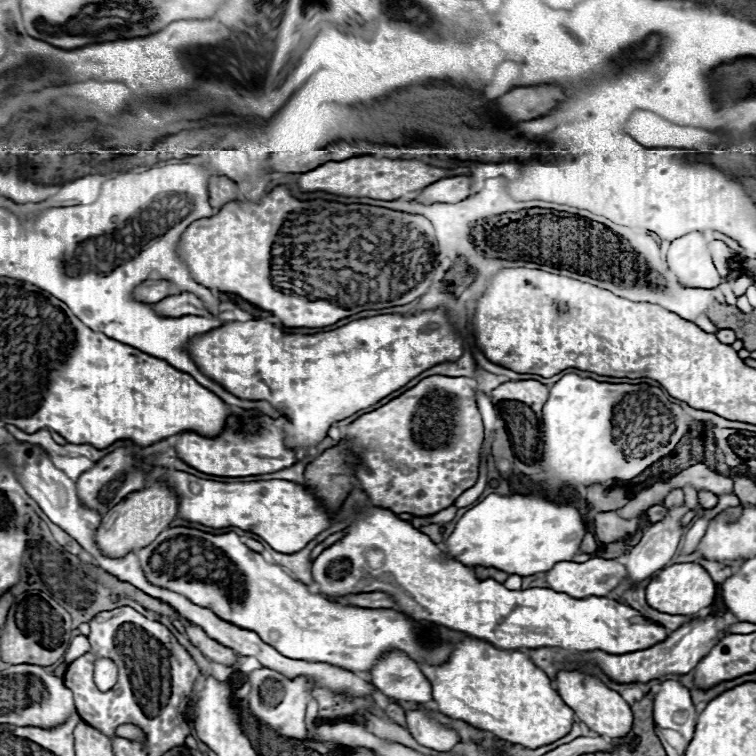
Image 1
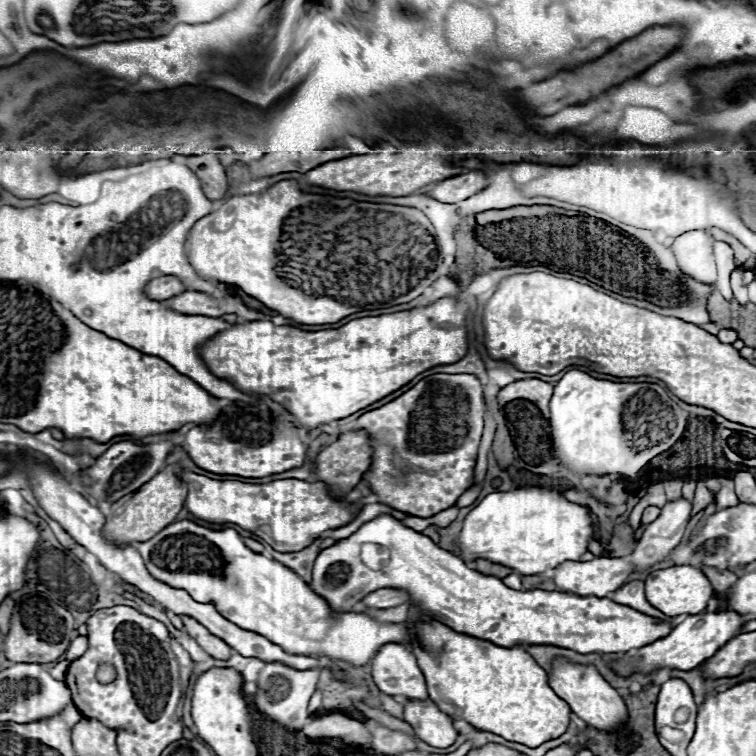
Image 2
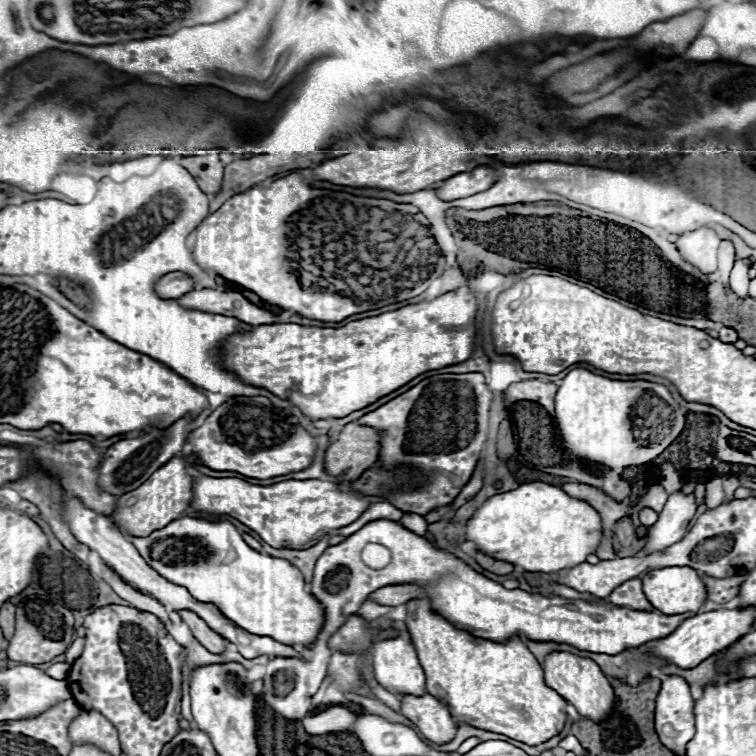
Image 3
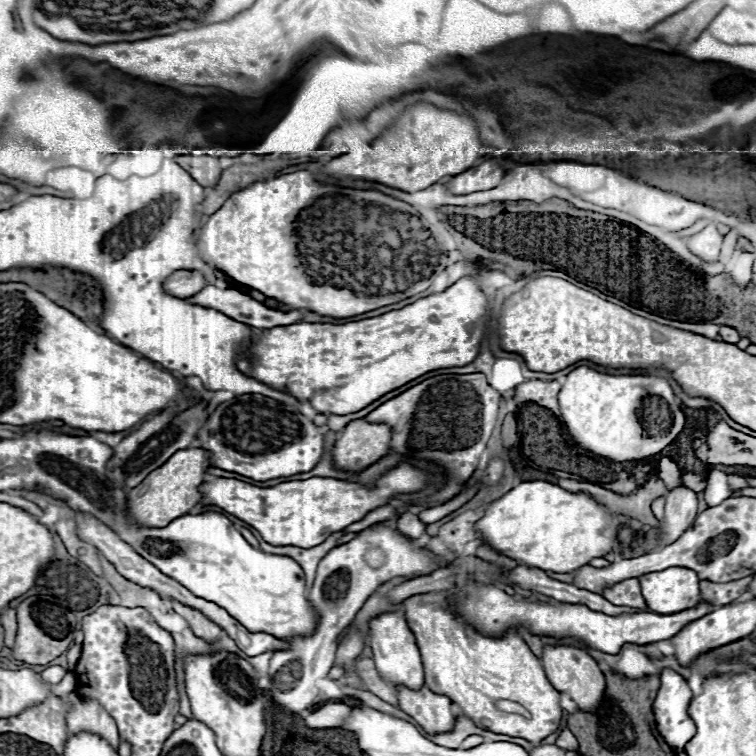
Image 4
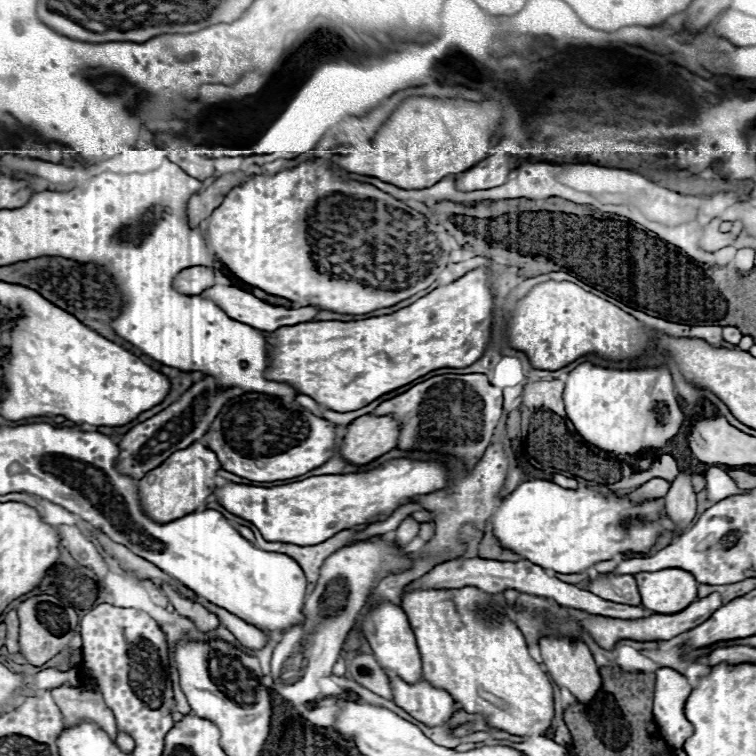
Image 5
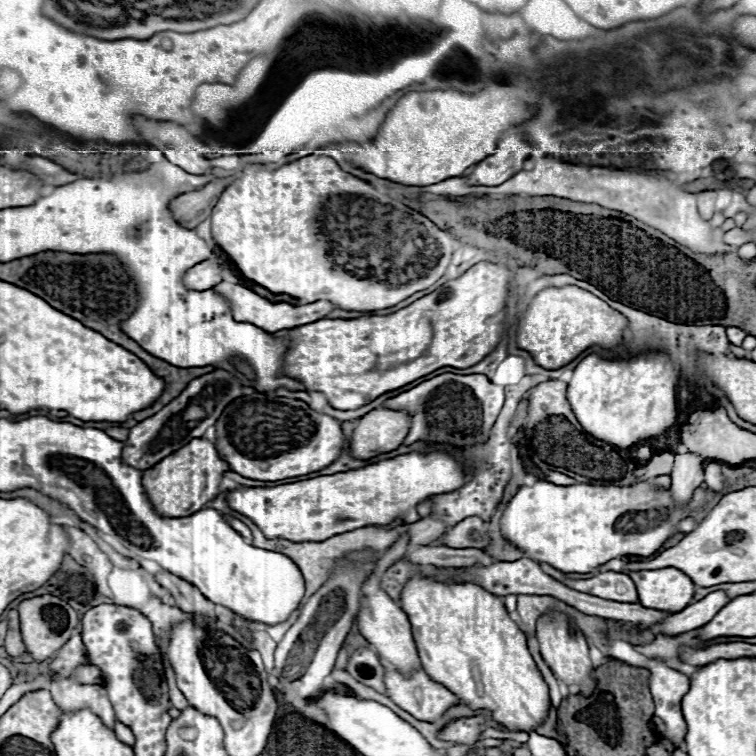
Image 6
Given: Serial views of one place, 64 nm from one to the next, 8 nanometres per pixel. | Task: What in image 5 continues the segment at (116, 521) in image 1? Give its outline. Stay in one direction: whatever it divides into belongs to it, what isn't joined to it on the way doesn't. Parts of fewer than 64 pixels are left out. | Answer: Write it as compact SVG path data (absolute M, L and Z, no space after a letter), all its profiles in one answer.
M198 442L190 444L190 448L174 452L166 462L150 470L138 482L138 500L142 512L158 524L166 524L170 520L192 514L214 492L214 476L218 470L220 462L216 454Z

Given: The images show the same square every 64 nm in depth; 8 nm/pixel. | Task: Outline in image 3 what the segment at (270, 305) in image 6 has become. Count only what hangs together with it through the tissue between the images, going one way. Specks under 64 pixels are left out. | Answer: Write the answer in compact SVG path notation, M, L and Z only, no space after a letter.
M192 290L186 296L180 296L176 304L182 304L182 308L210 312L210 314L222 314L222 316L234 316L246 324L274 324L276 316L268 310L262 310L254 304L250 304L240 292L216 292L216 290Z

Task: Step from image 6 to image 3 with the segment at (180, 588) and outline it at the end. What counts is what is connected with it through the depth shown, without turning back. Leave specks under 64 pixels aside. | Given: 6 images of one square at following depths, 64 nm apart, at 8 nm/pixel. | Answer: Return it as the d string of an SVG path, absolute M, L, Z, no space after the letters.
M180 610L178 614L180 614L182 620L188 624L188 628L190 628L192 634L194 634L194 638L196 638L206 650L210 650L212 654L222 654L222 652L224 652L226 640L224 640L222 636L218 636L214 630L210 630L202 618L198 618L198 616L196 616L194 612L190 612L190 610Z

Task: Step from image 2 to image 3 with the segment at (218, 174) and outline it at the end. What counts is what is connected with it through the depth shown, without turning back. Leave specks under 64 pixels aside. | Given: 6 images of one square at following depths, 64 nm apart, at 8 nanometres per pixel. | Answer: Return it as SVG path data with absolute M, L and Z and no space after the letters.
M208 152L204 156L186 156L180 160L180 164L198 180L202 192L208 196L216 196L218 188L222 188L222 162L218 154Z

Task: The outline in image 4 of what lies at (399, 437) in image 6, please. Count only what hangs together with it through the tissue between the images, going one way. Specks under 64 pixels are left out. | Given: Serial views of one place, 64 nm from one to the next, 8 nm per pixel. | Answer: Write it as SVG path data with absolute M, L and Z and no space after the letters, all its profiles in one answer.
M352 420L332 448L332 464L336 470L358 474L378 462L388 452L390 428L386 424L370 424Z

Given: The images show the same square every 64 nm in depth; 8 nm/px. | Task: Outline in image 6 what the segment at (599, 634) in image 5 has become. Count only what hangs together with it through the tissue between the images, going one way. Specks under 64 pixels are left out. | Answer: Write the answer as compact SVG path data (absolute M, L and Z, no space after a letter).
M712 592L706 598L686 606L682 612L670 614L666 620L648 626L650 630L654 630L656 634L664 634L664 636L676 636L694 628L704 626L706 622L710 622L714 618L714 614L724 608L730 602L730 598L724 592Z

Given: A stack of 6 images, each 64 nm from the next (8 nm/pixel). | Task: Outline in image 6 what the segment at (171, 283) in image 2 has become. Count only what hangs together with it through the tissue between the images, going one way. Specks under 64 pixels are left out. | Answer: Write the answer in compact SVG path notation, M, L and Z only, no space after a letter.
M210 258L206 262L200 262L200 264L192 266L186 272L186 276L182 278L182 282L186 284L186 288L194 288L198 292L210 290L218 282L222 282L222 270L224 270L224 266L216 258Z

